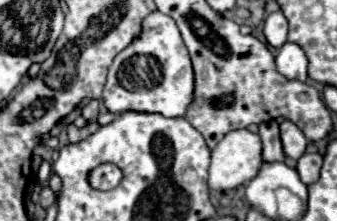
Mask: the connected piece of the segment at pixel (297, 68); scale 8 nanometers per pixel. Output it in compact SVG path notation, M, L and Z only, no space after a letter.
M286 42L286 44L280 48L280 52L278 52L278 56L276 56L276 68L278 68L278 72L280 72L284 78L306 82L306 78L308 78L306 66L308 66L306 54L304 54L304 50L302 50L298 44Z

